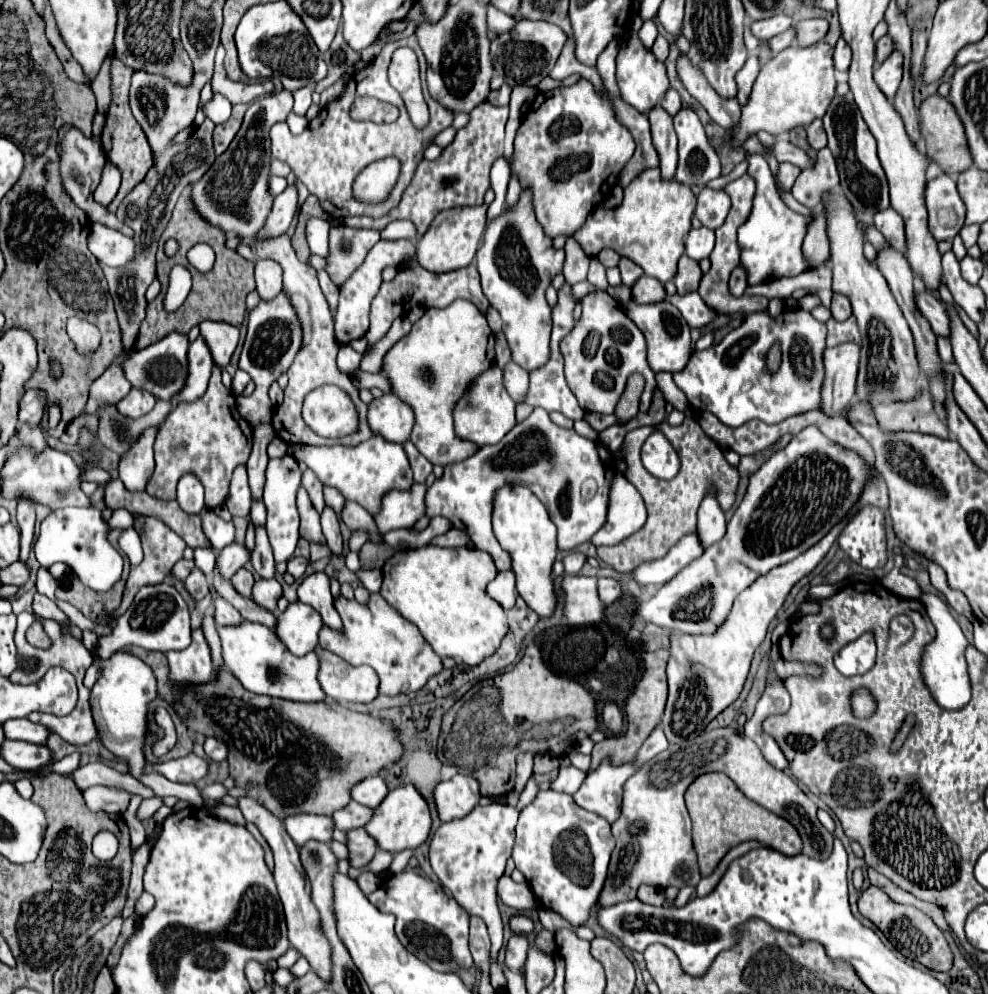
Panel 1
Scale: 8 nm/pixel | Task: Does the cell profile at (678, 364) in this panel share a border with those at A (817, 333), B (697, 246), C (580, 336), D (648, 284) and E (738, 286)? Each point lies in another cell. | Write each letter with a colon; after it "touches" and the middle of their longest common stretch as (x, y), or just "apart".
A: touches (686, 364)
B: apart
C: touches (642, 335)
D: touches (648, 303)
E: apart

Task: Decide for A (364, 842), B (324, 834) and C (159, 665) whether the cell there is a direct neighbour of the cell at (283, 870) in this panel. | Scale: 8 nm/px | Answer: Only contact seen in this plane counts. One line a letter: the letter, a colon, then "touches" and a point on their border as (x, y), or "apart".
A: apart
B: touches (288, 834)
C: touches (267, 808)

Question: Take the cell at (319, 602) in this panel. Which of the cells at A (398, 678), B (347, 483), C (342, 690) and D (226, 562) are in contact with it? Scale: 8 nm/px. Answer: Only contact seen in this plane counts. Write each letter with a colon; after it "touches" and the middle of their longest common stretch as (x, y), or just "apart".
A: touches (340, 619)
B: apart
C: apart
D: apart

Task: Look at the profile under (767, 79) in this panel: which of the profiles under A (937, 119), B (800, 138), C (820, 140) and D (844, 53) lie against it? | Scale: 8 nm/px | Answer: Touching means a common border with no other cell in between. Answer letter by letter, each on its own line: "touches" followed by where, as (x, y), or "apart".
A: apart
B: touches (794, 127)
C: touches (812, 120)
D: touches (833, 59)

